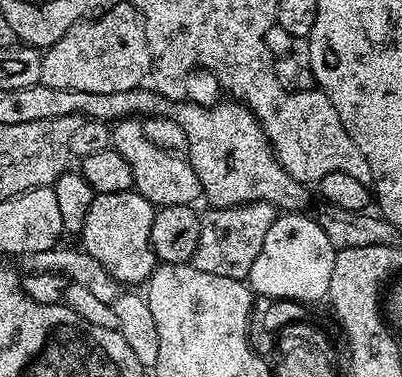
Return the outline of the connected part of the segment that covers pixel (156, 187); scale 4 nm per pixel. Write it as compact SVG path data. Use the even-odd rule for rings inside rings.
M129 118L117 120L111 125L111 147L116 149L130 165L132 183L135 191L140 193L157 209L168 206L195 205L202 193L198 174L194 174L194 166L183 155L162 150L146 138L146 130L139 119Z

